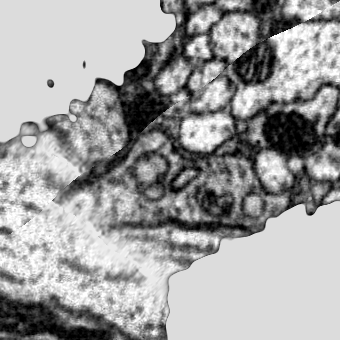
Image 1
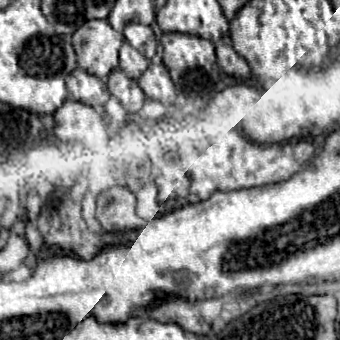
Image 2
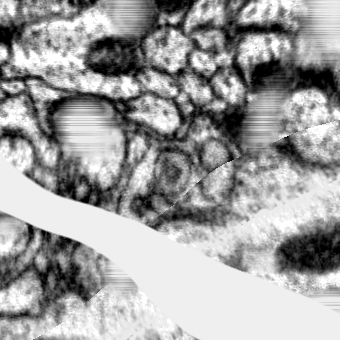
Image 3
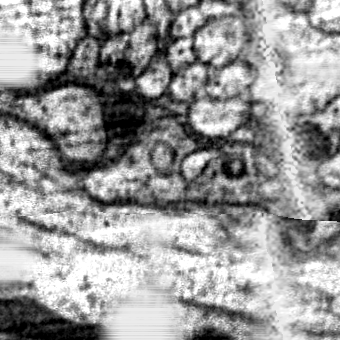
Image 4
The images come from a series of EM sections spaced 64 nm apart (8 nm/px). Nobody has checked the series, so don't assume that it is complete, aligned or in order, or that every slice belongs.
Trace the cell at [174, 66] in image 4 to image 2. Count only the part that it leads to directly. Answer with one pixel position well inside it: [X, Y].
[133, 63]

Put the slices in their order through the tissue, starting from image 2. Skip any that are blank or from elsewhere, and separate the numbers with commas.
2, 3, 1, 4

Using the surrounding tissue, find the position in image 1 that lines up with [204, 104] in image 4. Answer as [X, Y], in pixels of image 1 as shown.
[187, 120]

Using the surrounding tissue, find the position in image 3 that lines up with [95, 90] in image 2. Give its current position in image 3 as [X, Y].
[164, 85]

